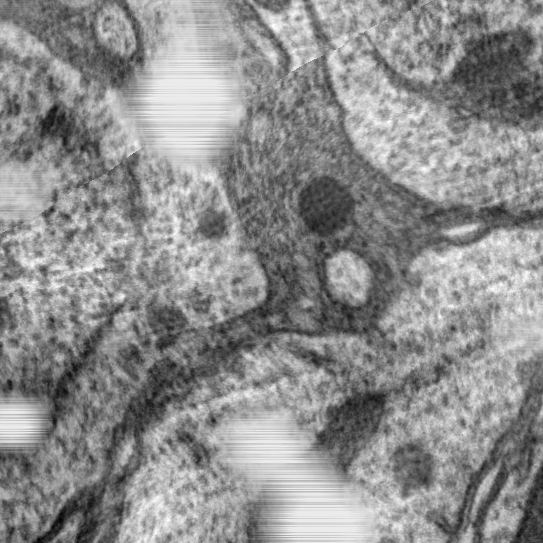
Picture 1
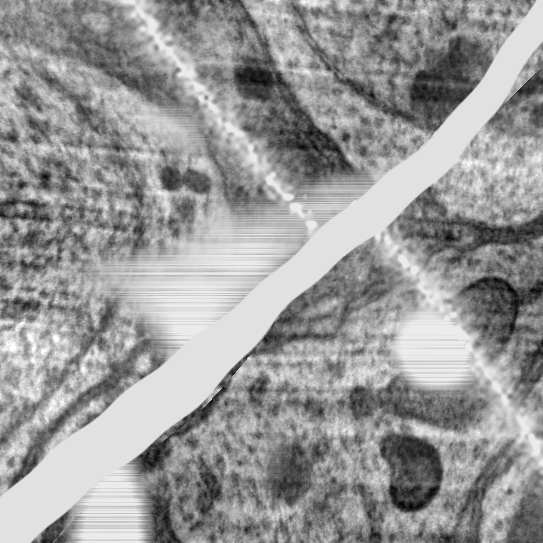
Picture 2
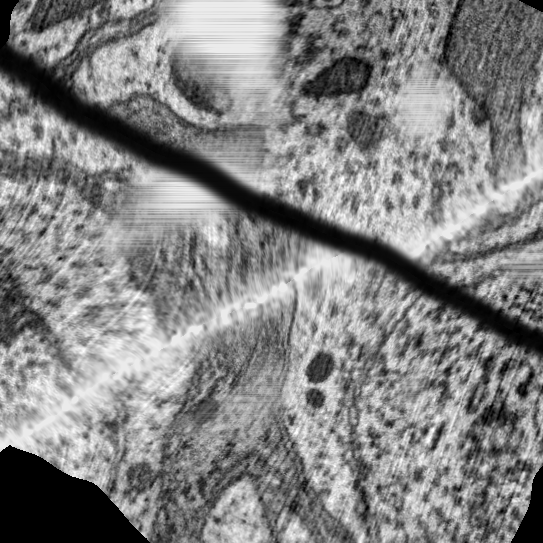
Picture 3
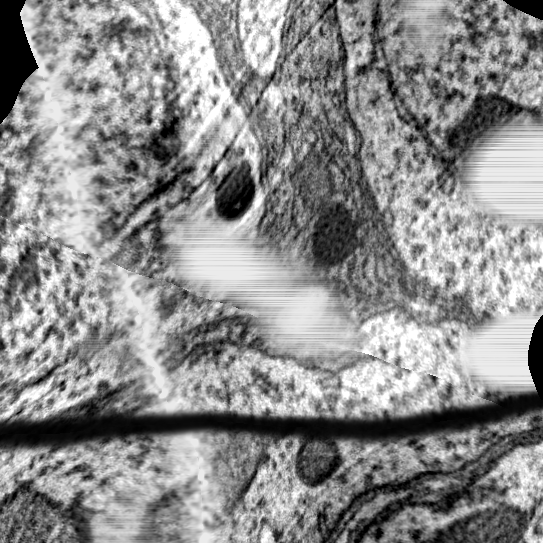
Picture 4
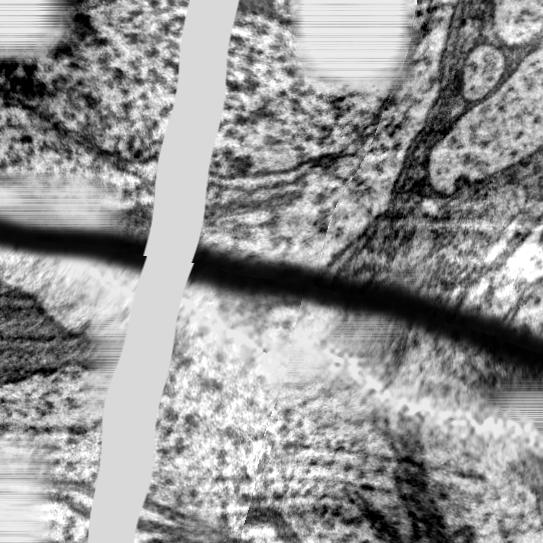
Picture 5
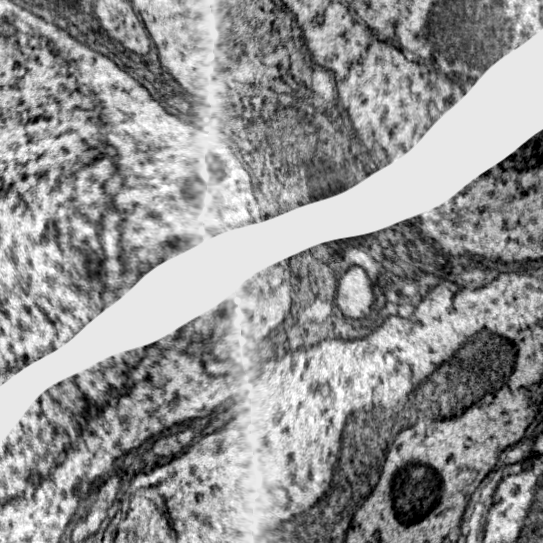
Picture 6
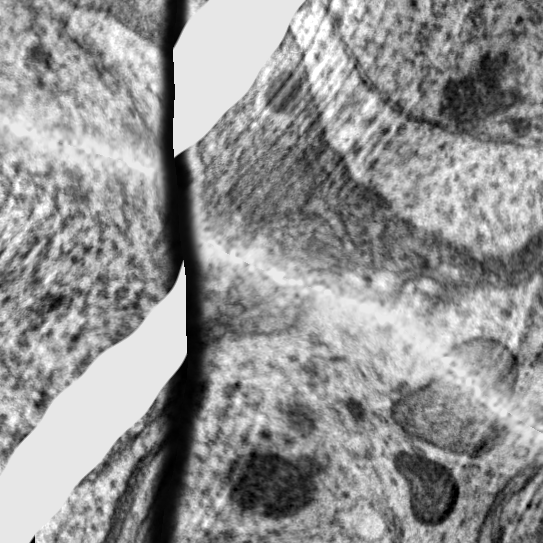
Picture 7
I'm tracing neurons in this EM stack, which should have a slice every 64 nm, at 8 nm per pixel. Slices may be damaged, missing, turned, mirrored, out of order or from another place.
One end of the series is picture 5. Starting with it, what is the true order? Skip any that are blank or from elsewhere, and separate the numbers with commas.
5, 1, 4, 6, 3, 2, 7

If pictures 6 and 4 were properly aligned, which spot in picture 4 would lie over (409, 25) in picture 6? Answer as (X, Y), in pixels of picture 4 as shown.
(442, 122)

